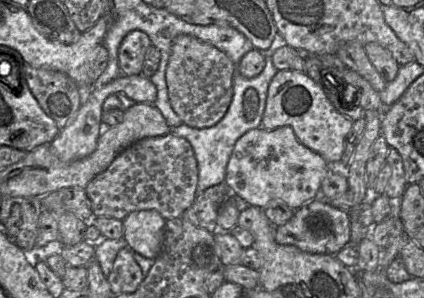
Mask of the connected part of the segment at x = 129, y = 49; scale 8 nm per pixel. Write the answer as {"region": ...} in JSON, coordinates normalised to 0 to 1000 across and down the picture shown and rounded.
{"region":[[[311,101],[304,107],[290,131],[278,174],[288,248],[333,248],[344,178],[356,151],[356,131],[340,104]]]}

